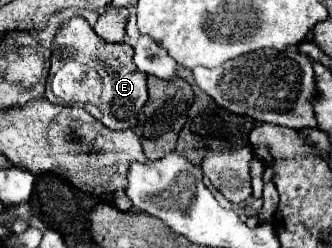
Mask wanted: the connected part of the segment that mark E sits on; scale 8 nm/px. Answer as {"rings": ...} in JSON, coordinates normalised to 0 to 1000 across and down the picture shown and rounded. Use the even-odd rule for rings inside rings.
{"rings":[[[223,65],[211,73],[205,89],[193,89],[163,161],[157,161],[157,226],[151,234],[154,266],[139,335],[139,363],[133,387],[151,403],[151,411],[169,411],[181,419],[181,403],[163,383],[154,351],[154,323],[166,302],[166,290],[178,290],[190,278],[190,290],[205,290],[199,258],[226,258],[244,270],[271,266],[283,274],[301,315],[307,315],[307,427],[301,427],[301,452],[307,452],[307,476],[301,492],[313,492],[313,508],[337,516],[337,524],[386,524],[386,516],[404,516],[410,508],[410,484],[416,484],[416,452],[422,435],[434,427],[440,395],[446,395],[446,371],[440,371],[440,306],[434,290],[422,290],[410,274],[410,258],[398,250],[398,185],[361,169],[361,177],[325,177],[319,161],[301,161],[301,145],[289,145],[283,113],[247,73],[247,65]]]}

